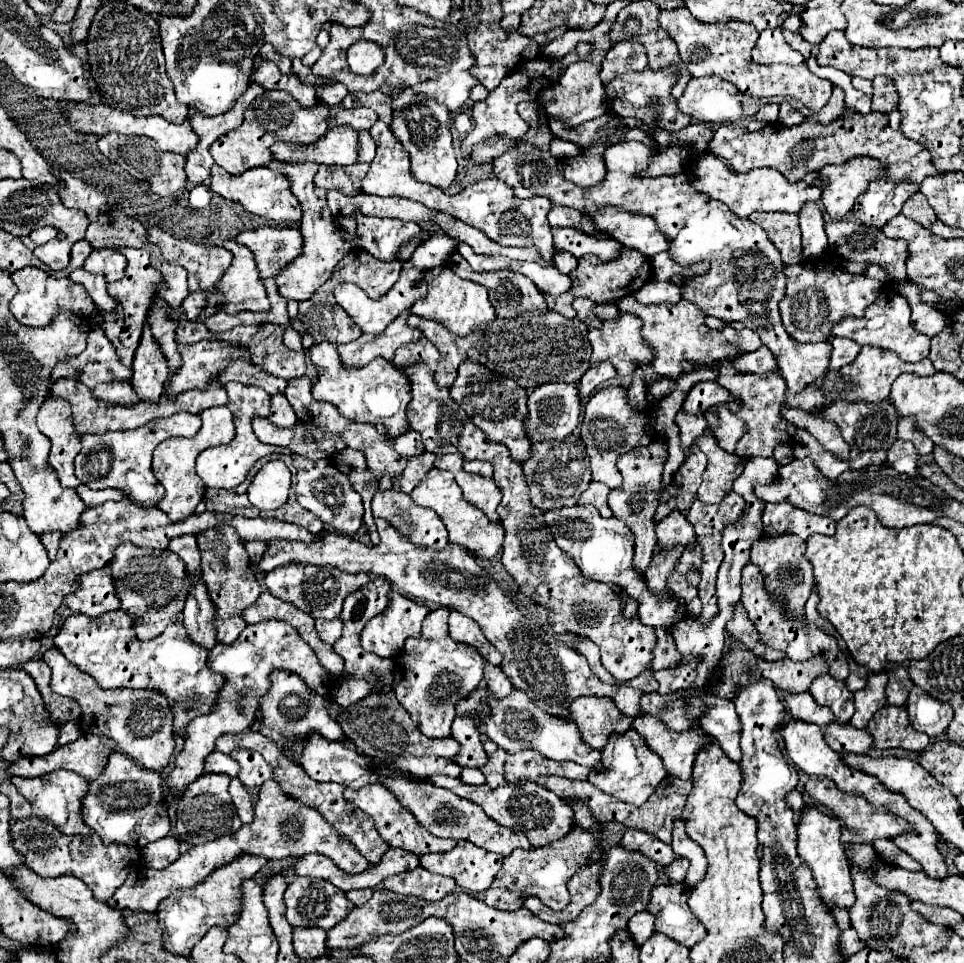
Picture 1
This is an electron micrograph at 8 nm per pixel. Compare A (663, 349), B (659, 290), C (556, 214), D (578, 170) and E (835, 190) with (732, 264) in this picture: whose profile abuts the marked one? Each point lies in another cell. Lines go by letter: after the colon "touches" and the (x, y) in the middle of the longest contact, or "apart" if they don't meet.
A: touches (695, 305)
B: touches (680, 291)
C: touches (569, 207)
D: touches (586, 186)
E: apart

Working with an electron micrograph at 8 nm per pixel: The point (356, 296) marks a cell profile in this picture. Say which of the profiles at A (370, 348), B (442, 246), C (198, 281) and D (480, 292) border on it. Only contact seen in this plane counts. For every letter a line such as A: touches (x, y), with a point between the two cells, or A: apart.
A: touches (387, 325)
B: touches (414, 267)
C: apart
D: touches (425, 294)

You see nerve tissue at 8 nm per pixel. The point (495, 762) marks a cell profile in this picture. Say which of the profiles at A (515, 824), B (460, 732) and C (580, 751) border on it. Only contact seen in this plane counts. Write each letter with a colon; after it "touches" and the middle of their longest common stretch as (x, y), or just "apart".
A: touches (494, 787)
B: touches (485, 751)
C: touches (495, 743)

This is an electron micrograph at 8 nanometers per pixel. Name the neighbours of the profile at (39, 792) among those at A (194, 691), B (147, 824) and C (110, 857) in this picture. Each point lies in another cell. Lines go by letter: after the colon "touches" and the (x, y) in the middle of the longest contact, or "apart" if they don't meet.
A: apart
B: touches (81, 812)
C: touches (58, 829)

